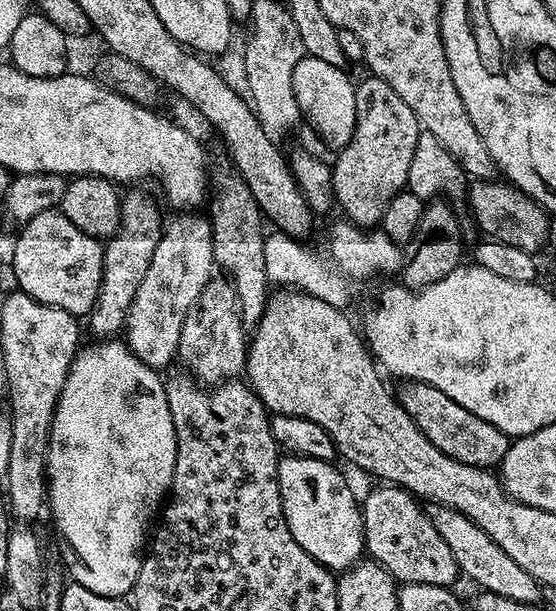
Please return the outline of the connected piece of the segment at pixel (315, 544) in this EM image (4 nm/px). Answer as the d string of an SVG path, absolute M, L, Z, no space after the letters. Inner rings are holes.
M286 454L278 462L278 485L282 499L282 513L288 522L288 530L292 530L292 538L304 546L304 550L316 558L325 568L335 574L342 574L358 564L364 556L362 510L359 497L348 490L341 471L333 468L330 460L317 460L311 456Z

